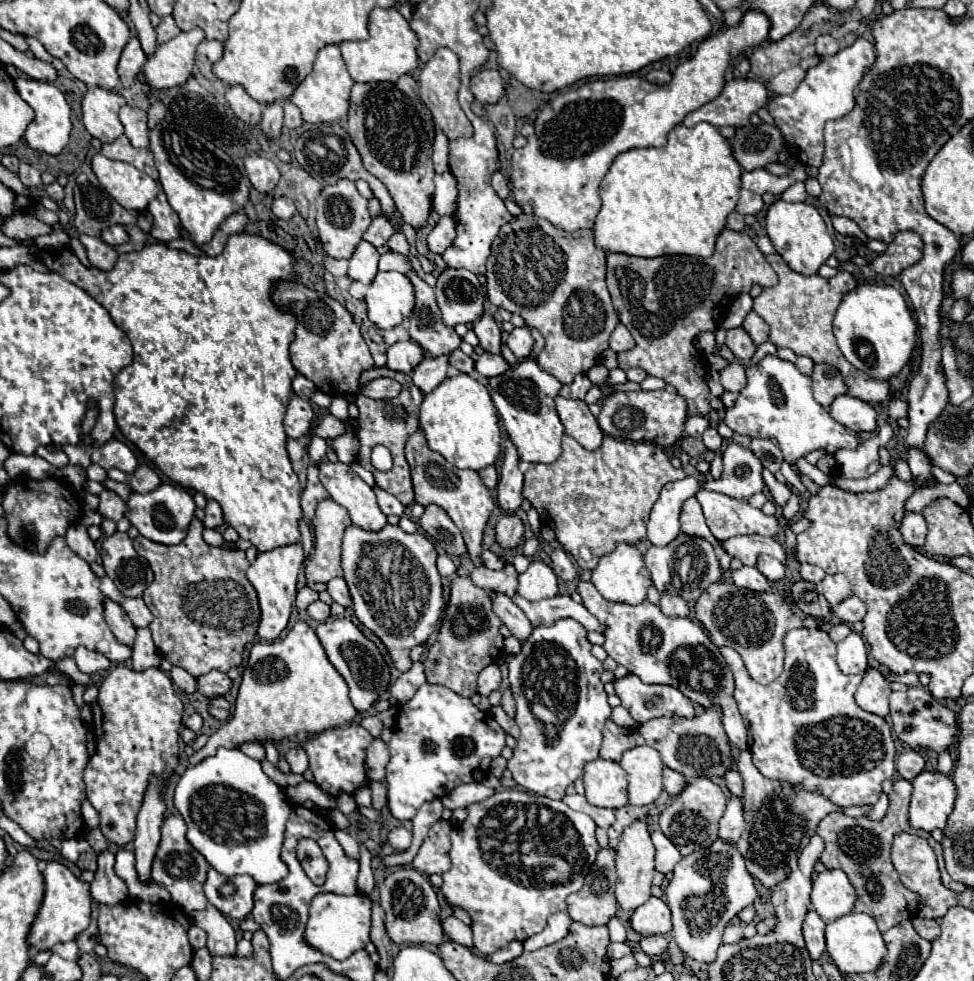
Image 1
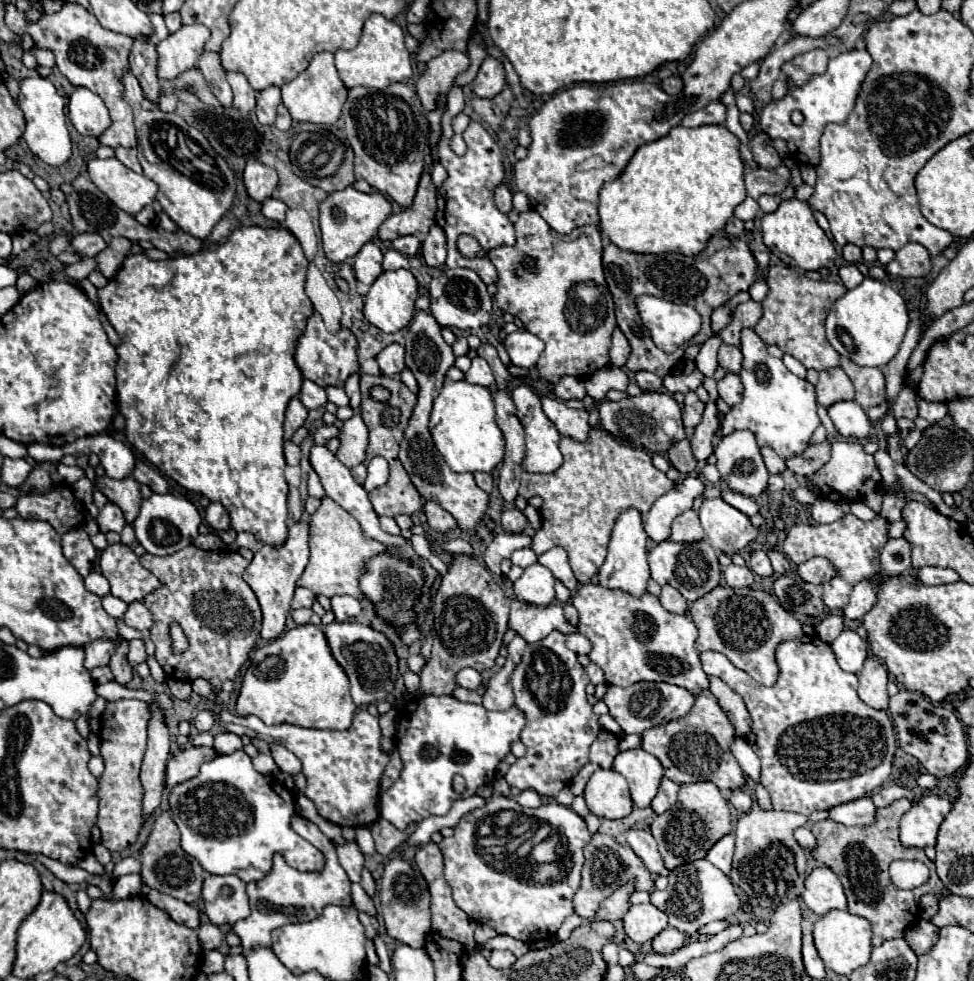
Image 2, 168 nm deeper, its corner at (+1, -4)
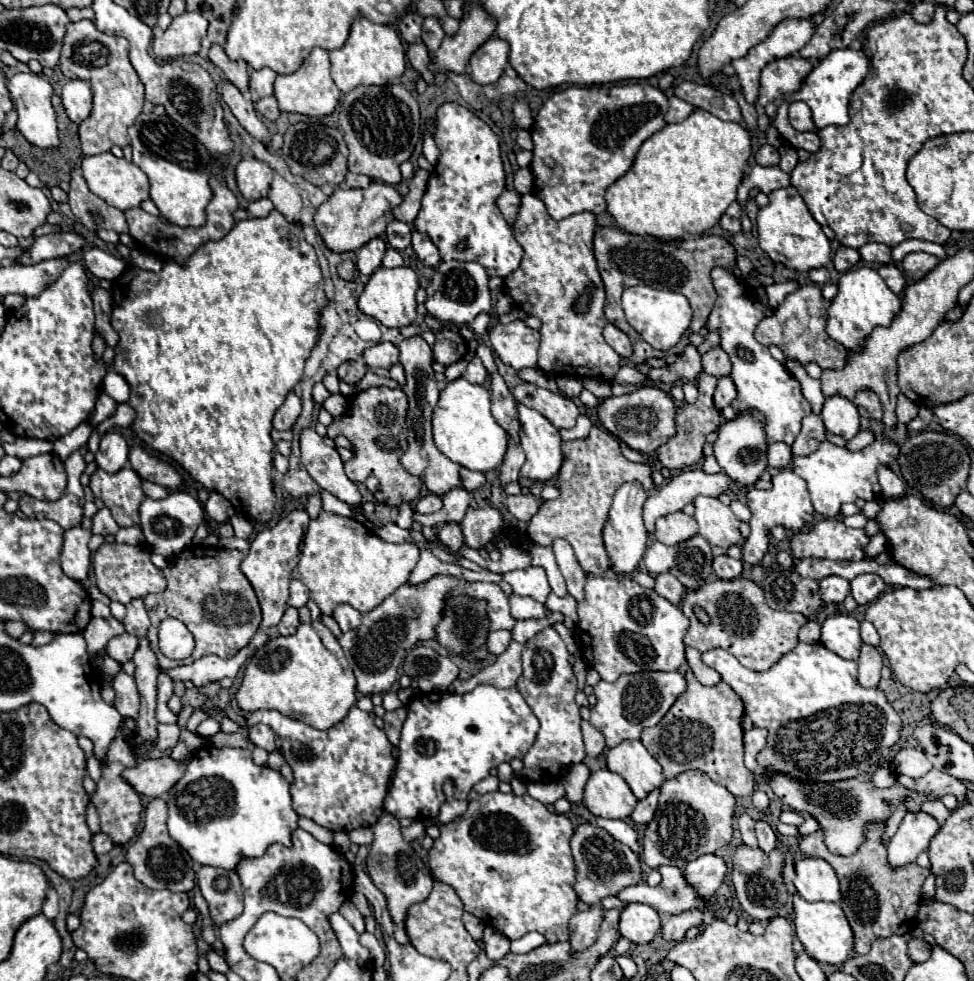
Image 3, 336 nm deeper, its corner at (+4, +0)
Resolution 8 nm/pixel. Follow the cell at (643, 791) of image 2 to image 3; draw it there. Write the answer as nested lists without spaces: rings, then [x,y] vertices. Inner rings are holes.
[[[622,741],[608,749],[606,767],[624,777],[636,799],[644,799],[650,791],[664,783],[660,763],[640,741]]]

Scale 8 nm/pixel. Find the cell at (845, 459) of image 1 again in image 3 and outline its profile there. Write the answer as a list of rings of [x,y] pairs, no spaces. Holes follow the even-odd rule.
[[[876,439],[870,447],[862,451],[850,451],[846,447],[838,447],[830,441],[820,443],[818,451],[808,457],[794,457],[792,471],[800,475],[812,497],[814,509],[824,517],[836,517],[840,513],[840,505],[848,501],[856,501],[856,497],[864,501],[872,501],[880,497],[880,485],[876,477],[878,465],[888,465],[898,457],[898,445],[886,439]]]

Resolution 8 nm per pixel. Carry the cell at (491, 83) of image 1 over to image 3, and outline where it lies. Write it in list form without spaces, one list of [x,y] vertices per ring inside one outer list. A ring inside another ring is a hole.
[[[488,39],[470,59],[470,77],[478,85],[496,83],[508,63],[508,43],[502,39]]]

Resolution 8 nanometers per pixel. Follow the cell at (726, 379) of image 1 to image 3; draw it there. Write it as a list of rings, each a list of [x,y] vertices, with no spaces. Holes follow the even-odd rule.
[[[720,377],[718,379],[718,387],[714,393],[714,403],[718,409],[724,409],[726,405],[730,405],[736,397],[736,385],[732,385],[730,377]]]

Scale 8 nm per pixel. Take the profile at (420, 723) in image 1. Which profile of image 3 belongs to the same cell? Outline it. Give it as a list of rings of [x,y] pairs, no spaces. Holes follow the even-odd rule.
[[[480,685],[472,693],[420,693],[408,703],[408,717],[402,727],[400,737],[400,757],[396,771],[392,775],[386,799],[384,799],[384,811],[392,813],[396,819],[410,817],[416,821],[428,821],[430,817],[438,815],[440,805],[446,801],[442,793],[442,783],[446,777],[452,777],[456,783],[454,797],[466,799],[470,789],[484,779],[492,767],[498,767],[502,761],[510,761],[514,757],[524,757],[526,751],[532,747],[538,733],[538,719],[526,705],[524,697],[518,693],[516,687],[512,689],[496,689],[490,685]],[[420,721],[428,721],[426,727],[420,727]]]

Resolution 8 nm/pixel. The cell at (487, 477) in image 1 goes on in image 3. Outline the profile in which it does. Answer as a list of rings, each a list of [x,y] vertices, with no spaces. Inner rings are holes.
[[[460,469],[460,477],[462,477],[462,483],[464,483],[464,487],[466,487],[468,491],[480,489],[480,487],[486,483],[484,473],[472,471],[472,469]]]

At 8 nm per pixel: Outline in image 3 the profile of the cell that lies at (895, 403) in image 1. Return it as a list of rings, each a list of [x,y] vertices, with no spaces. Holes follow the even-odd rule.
[[[900,393],[900,397],[898,397],[898,407],[896,407],[896,417],[898,417],[898,421],[910,423],[916,415],[918,415],[918,405],[912,403],[908,397],[904,397],[904,395]]]

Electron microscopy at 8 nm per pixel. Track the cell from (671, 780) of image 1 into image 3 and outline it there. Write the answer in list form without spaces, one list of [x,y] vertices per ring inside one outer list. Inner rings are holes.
[[[654,789],[646,799],[642,799],[642,801],[638,801],[638,805],[636,805],[636,809],[632,811],[632,819],[634,819],[634,823],[650,823],[652,821],[652,817],[654,817],[654,811],[656,811],[656,807],[658,807],[658,797],[660,797],[660,789]]]

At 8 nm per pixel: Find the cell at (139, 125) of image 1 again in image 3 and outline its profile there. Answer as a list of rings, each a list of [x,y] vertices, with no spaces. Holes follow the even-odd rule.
[[[88,19],[68,23],[58,67],[66,79],[88,81],[94,91],[92,113],[78,127],[84,155],[98,155],[110,151],[112,145],[130,145],[128,127],[142,113],[144,85],[128,59],[128,41],[124,37],[112,37],[98,31],[94,21]]]

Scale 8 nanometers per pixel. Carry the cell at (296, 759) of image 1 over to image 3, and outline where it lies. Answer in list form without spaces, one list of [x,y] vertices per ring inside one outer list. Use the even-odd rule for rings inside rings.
[[[254,725],[254,727],[250,727],[248,739],[250,739],[250,741],[256,745],[256,747],[262,747],[262,749],[266,749],[268,753],[272,753],[272,751],[278,751],[276,735],[274,735],[274,731],[272,731],[268,725]]]

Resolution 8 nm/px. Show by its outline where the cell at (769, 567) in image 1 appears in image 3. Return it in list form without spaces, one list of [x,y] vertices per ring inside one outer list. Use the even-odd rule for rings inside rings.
[[[782,469],[776,477],[772,477],[772,489],[762,491],[756,487],[750,487],[746,497],[748,497],[748,507],[752,511],[752,519],[750,519],[750,537],[746,539],[744,547],[742,547],[742,559],[746,563],[758,565],[762,561],[762,557],[768,551],[768,529],[772,529],[774,525],[782,525],[786,529],[792,531],[800,531],[804,525],[812,523],[814,519],[814,509],[812,509],[812,501],[806,489],[804,479],[800,479],[794,471],[790,469]]]

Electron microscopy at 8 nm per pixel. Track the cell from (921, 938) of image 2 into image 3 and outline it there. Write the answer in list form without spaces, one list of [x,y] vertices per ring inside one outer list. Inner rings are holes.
[[[912,937],[908,941],[908,955],[914,963],[920,963],[920,961],[926,961],[930,957],[930,945],[924,941],[924,939],[918,939],[918,937]]]

